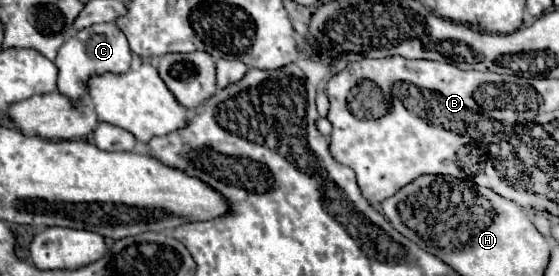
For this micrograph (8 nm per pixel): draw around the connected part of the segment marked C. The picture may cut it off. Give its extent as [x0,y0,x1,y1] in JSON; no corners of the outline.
[54,23,132,105]

